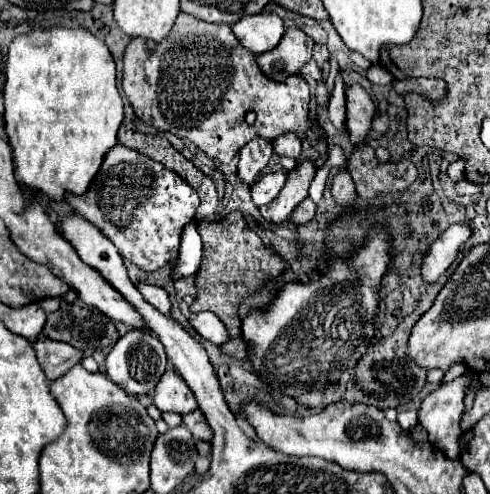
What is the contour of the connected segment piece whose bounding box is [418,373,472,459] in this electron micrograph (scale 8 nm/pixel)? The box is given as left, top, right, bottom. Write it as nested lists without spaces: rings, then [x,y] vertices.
[[[468,373],[456,377],[454,381],[450,383],[442,383],[436,391],[432,391],[424,401],[422,401],[422,407],[418,411],[418,419],[420,419],[420,425],[428,431],[430,435],[430,443],[436,445],[444,455],[448,455],[450,459],[458,459],[460,457],[460,449],[458,449],[458,441],[460,441],[460,435],[462,435],[462,429],[460,429],[460,417],[462,417],[462,403],[464,403],[464,397],[466,397],[466,391],[470,389],[472,385],[472,377]]]

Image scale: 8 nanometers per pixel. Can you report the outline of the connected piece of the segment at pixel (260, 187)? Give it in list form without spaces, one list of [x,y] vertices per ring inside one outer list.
[[[276,171],[276,173],[266,173],[262,175],[254,187],[252,187],[252,201],[256,207],[268,205],[284,187],[286,183],[286,173],[284,171]]]

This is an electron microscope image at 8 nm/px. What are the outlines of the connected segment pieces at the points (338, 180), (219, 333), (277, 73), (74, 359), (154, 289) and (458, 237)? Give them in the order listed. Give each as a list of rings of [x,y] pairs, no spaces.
[[[340,171],[340,173],[334,177],[332,195],[334,195],[334,199],[336,199],[340,205],[352,205],[352,203],[354,203],[354,199],[356,199],[356,189],[354,189],[354,181],[352,181],[352,177],[348,175],[348,171]]]
[[[204,311],[204,313],[192,313],[190,317],[190,323],[192,327],[208,341],[212,343],[226,343],[228,339],[228,331],[226,331],[226,325],[214,317],[210,311]]]
[[[290,27],[278,47],[258,55],[256,63],[268,79],[282,83],[302,69],[302,65],[312,57],[312,47],[314,41],[300,27]]]
[[[38,339],[34,343],[34,351],[48,381],[58,379],[84,357],[80,349],[70,347],[68,343],[52,341],[52,339]]]
[[[136,283],[138,291],[142,293],[142,297],[154,305],[160,313],[164,315],[170,315],[172,311],[172,303],[170,303],[170,297],[168,297],[168,291],[164,287],[158,287],[158,285],[150,285],[150,283]]]
[[[450,225],[438,239],[432,243],[428,255],[422,261],[422,275],[426,283],[434,283],[446,269],[456,261],[458,249],[472,237],[472,225]]]

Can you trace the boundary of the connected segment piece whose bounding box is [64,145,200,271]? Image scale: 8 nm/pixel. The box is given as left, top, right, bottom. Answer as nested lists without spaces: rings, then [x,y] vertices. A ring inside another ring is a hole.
[[[116,145],[106,153],[92,185],[94,185],[94,189],[88,189],[84,195],[66,193],[64,199],[76,213],[80,213],[84,219],[94,223],[96,227],[100,227],[102,233],[118,247],[118,251],[124,259],[128,259],[142,271],[158,271],[166,263],[176,261],[178,245],[180,245],[180,231],[186,223],[190,223],[194,219],[196,207],[200,205],[198,193],[186,181],[182,181],[180,175],[176,175],[174,171],[166,169],[158,161],[152,161],[150,157],[146,157],[134,149]]]

